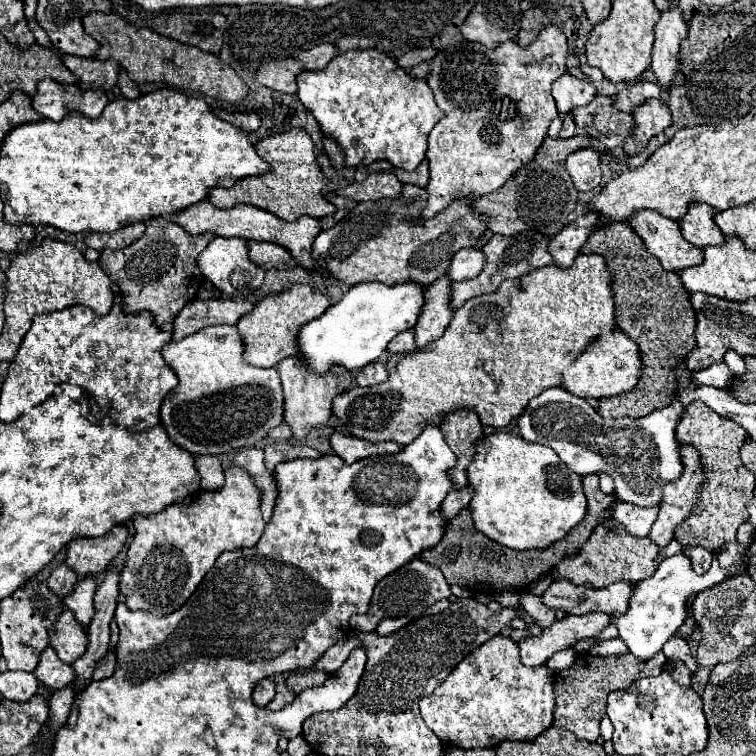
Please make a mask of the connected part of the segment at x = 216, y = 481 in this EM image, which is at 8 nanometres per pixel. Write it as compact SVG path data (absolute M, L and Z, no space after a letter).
M198 456L196 458L196 470L202 476L202 488L204 490L218 490L224 484L224 468L222 460L216 456Z

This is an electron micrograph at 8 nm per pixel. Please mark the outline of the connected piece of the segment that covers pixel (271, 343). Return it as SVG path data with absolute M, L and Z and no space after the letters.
M294 284L284 292L266 296L254 306L252 312L242 316L240 322L236 324L244 338L244 358L254 366L270 368L270 366L276 366L286 356L298 354L298 340L296 340L298 328L322 316L326 308L330 308L330 304L332 302L326 294L314 290L308 284Z

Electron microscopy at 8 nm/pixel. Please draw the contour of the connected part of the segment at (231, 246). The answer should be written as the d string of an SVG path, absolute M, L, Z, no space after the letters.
M214 238L200 254L198 266L202 274L230 298L246 298L264 282L264 270L250 260L248 242L242 238Z

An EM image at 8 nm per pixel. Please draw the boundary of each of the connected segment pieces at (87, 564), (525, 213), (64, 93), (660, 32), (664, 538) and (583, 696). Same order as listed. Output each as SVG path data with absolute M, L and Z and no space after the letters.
M114 526L104 536L88 538L88 540L74 540L68 544L66 564L78 576L100 574L122 550L126 538L128 538L128 530L124 526Z
M574 136L568 140L544 138L540 150L530 162L532 168L522 166L518 172L514 172L514 176L510 176L510 180L506 180L500 190L476 198L470 206L480 214L488 216L488 230L492 230L494 234L516 236L530 230L540 232L542 236L558 234L566 226L566 218L576 208L578 200L578 190L574 188L574 184L568 182L564 162L572 152L586 146L590 146L588 136Z
M50 78L38 82L38 92L32 98L32 108L40 116L44 116L48 120L54 120L54 122L62 122L68 112L80 112L86 118L98 118L106 104L108 104L108 98L106 98L104 90L86 90L86 92L82 92L78 86L60 84L60 82L54 82Z
M672 6L670 10L664 10L654 32L656 42L652 50L652 72L656 74L658 84L668 90L680 72L680 44L688 36L688 24L684 22L680 8Z
M680 446L680 454L684 464L682 478L664 486L664 502L660 506L658 520L648 534L660 550L664 550L672 542L676 524L690 516L698 492L706 480L702 464L698 460L698 452L694 452L692 446Z
M590 652L576 654L576 660L570 668L554 674L554 726L574 732L578 738L594 742L600 736L600 720L606 716L606 698L614 690L628 688L634 680L644 676L658 676L666 670L668 658L664 652L658 652L652 660L638 660L630 652L622 656L592 656Z

